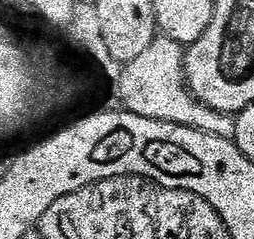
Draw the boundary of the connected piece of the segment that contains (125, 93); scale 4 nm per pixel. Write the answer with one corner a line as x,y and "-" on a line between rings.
156,36
153,44
137,56
137,60
123,67
121,82
117,87
118,105
128,114
145,116
149,120
161,120
181,124
213,136
231,138
235,132
235,119
230,114
222,114
209,108
204,102
195,99
195,95
185,85
185,48
172,38

